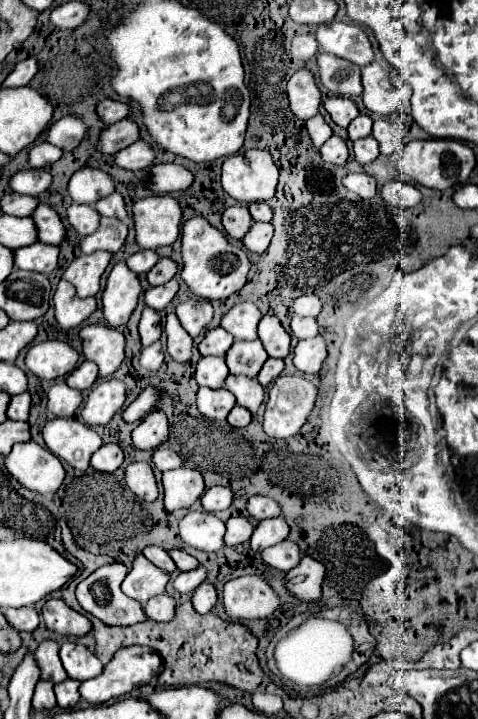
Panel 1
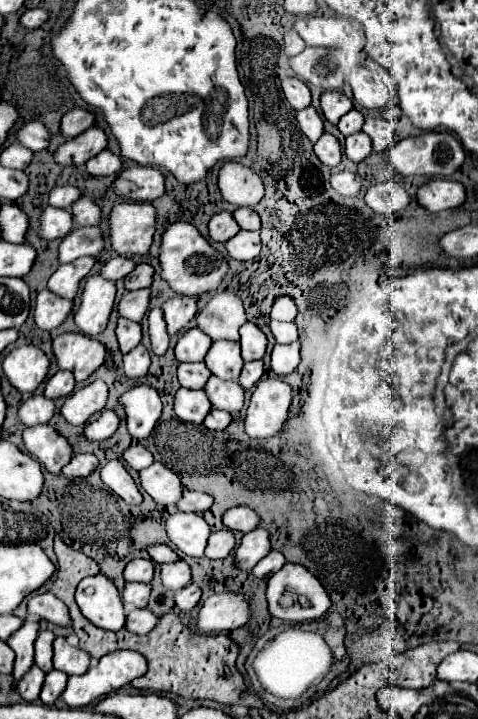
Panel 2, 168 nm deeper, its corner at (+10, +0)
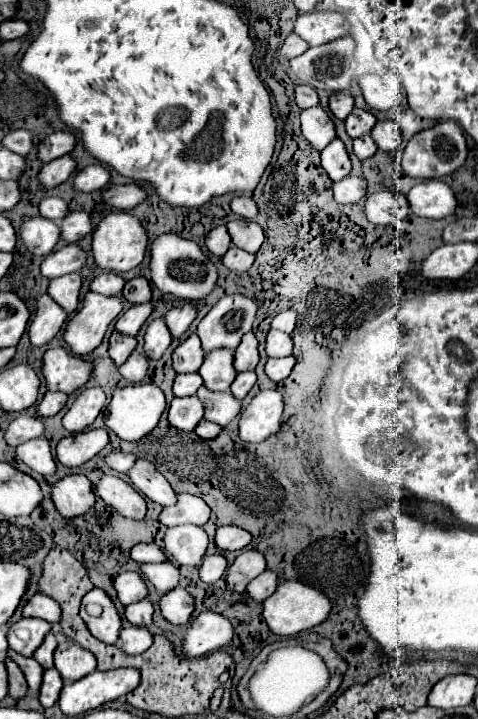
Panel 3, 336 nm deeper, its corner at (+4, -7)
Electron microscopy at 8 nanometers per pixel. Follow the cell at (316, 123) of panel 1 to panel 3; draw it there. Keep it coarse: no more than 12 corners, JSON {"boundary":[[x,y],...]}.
{"boundary":[[320,105],[300,113],[302,133],[318,151],[336,137]]}

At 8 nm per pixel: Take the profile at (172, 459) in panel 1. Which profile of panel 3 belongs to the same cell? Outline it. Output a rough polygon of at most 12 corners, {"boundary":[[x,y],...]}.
{"boundary":[[134,453],[106,455],[108,463],[114,471],[128,473],[134,467]]}

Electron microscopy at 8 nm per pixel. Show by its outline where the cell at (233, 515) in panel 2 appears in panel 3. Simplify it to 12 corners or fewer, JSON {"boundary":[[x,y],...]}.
{"boundary":[[220,527],[216,545],[220,551],[244,549],[252,533],[242,527]]}

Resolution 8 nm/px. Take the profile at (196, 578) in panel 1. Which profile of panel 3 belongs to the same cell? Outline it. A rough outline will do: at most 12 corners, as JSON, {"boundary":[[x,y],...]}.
{"boundary":[[174,563],[142,565],[142,575],[160,591],[178,587]]}

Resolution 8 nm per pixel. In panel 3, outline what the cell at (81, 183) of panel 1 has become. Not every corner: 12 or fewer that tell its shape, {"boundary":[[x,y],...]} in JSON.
{"boundary":[[46,197],[40,215],[62,221],[68,215],[68,203],[60,197]]}

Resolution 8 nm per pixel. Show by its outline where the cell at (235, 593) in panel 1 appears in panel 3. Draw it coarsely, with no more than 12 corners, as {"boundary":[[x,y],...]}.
{"boundary":[[200,613],[184,637],[184,655],[200,657],[228,645],[232,623]]}

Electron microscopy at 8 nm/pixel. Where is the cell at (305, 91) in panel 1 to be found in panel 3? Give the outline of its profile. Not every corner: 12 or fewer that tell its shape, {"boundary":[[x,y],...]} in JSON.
{"boundary":[[296,85],[300,109],[318,105],[318,95],[310,85]]}

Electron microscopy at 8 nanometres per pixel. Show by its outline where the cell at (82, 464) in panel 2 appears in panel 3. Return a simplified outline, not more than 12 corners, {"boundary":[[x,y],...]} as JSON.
{"boundary":[[86,475],[52,485],[52,501],[66,519],[94,507]]}

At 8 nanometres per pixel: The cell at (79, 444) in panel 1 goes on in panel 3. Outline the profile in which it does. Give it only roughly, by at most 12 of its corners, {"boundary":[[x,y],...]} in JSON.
{"boundary":[[46,437],[16,449],[18,457],[40,475],[56,475],[56,459]]}

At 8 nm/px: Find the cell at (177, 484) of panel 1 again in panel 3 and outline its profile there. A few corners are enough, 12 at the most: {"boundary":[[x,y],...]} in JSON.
{"boundary":[[138,459],[128,471],[134,487],[166,507],[176,493],[156,467]]}

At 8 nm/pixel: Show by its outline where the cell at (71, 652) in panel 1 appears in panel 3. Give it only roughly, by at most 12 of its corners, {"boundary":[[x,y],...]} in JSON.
{"boundary":[[74,641],[56,647],[54,667],[64,683],[96,669],[96,657]]}

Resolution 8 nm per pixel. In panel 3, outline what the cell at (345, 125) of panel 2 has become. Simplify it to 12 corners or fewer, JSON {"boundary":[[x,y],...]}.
{"boundary":[[354,109],[346,119],[352,139],[370,133],[376,117],[370,111]]}

